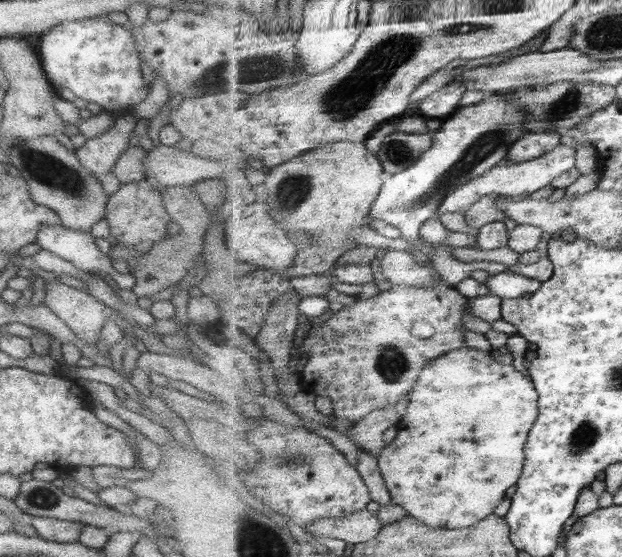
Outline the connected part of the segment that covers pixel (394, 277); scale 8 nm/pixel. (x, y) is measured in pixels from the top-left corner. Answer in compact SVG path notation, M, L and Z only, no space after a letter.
M385 250L378 253L370 265L376 259L380 260L382 272L386 278L390 278L392 285L430 286L434 282L444 281L441 277L436 277L428 267L416 263L416 257L410 251Z

